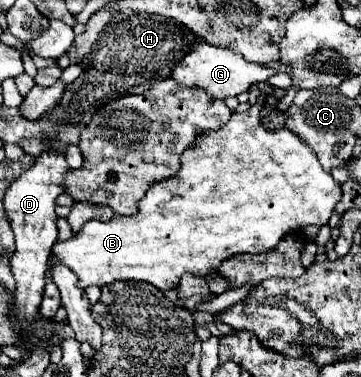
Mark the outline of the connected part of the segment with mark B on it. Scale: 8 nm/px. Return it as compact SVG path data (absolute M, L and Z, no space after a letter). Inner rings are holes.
M261 93L257 103L253 107L249 107L245 113L233 113L229 123L225 123L221 129L217 131L209 131L209 133L203 133L199 135L197 143L193 149L187 149L183 155L181 155L181 169L179 173L169 179L169 181L161 181L161 183L155 183L147 193L145 197L139 201L139 213L137 215L131 215L131 217L113 217L109 223L101 223L101 221L87 221L83 225L83 229L73 235L73 239L69 241L57 241L53 251L51 251L51 257L53 261L61 261L63 265L67 265L71 271L77 273L79 277L79 285L85 289L89 285L97 285L97 287L103 287L103 285L109 285L113 281L147 281L159 289L175 289L175 285L179 283L181 275L183 273L193 273L193 275L199 275L199 277L205 277L213 271L219 269L219 265L227 259L227 257L233 257L237 253L267 253L269 249L273 249L283 235L291 233L291 231L299 231L299 229L305 229L307 225L315 225L315 227L323 227L329 223L337 203L341 201L341 183L337 183L331 173L327 173L325 169L321 169L321 163L317 161L317 155L313 153L313 149L309 149L309 145L305 145L305 141L301 141L301 137L297 137L297 133L291 133L289 129L281 127L281 129L265 129L265 125L261 123L261 117L259 117L259 111L265 107L265 95Z

